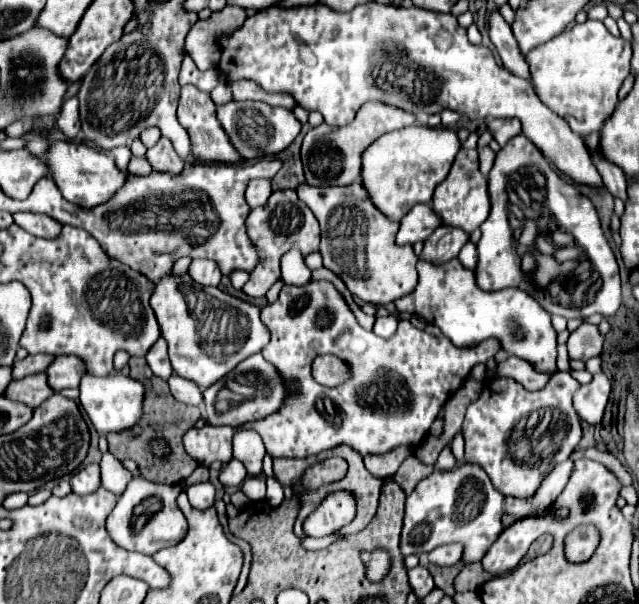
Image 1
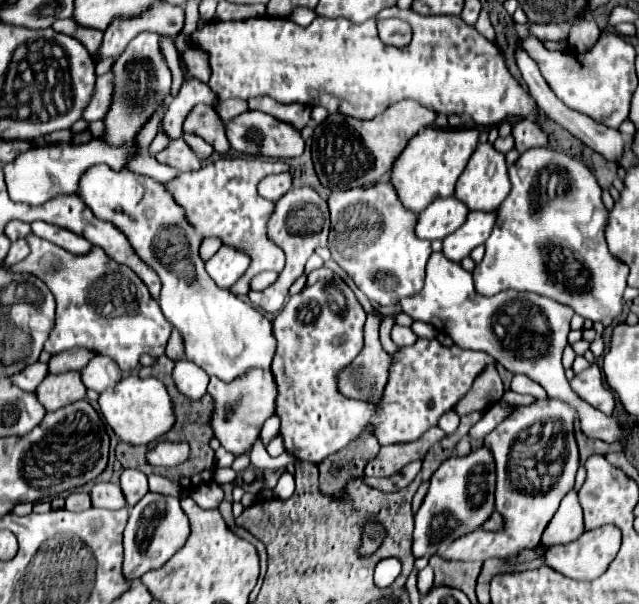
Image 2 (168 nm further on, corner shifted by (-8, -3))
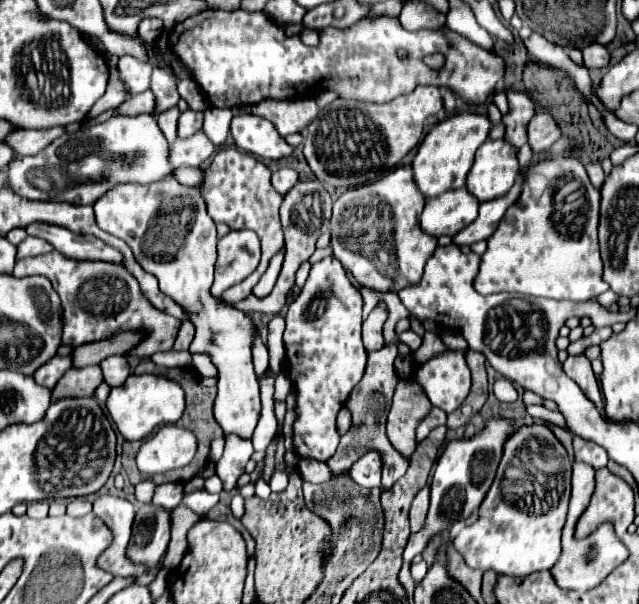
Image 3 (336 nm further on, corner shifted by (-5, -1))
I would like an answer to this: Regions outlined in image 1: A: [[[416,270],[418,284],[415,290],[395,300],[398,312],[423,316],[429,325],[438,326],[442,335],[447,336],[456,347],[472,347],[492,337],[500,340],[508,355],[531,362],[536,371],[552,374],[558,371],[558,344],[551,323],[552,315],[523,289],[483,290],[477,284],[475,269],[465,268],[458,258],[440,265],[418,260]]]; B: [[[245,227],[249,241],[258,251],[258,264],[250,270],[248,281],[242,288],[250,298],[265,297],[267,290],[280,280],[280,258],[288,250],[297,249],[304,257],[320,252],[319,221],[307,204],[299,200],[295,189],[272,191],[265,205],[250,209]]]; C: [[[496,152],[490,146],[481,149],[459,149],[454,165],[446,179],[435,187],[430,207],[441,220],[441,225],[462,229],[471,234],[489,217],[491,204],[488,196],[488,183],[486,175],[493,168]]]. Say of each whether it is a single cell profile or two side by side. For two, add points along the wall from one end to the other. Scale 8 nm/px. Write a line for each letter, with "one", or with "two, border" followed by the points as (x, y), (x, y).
A: one
B: one
C: two, border (478, 149), (478, 169), (485, 175)

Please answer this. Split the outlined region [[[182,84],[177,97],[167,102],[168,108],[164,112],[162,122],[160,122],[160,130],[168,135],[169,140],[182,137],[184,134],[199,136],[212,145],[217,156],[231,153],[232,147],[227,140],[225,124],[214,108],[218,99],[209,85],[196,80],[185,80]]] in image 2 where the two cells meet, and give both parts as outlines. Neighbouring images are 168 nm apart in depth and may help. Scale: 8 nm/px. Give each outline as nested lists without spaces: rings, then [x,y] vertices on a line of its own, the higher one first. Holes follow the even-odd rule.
[[[185,80],[180,87],[179,94],[167,102],[168,108],[164,112],[160,130],[168,135],[169,140],[174,140],[184,135],[182,125],[187,114],[197,106],[205,104],[215,106],[218,99],[209,88],[208,84],[196,80]]]
[[[197,104],[184,120],[184,134],[199,136],[215,149],[215,155],[225,156],[232,151],[226,136],[225,124],[215,112],[214,106]]]

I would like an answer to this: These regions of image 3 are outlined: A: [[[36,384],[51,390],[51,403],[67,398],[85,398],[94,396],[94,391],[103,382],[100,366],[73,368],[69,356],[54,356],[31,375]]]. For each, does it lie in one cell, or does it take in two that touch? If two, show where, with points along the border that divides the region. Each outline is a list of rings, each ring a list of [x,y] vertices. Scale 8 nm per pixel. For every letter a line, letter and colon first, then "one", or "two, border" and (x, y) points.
A: two, border (72, 368), (60, 378), (50, 389)

